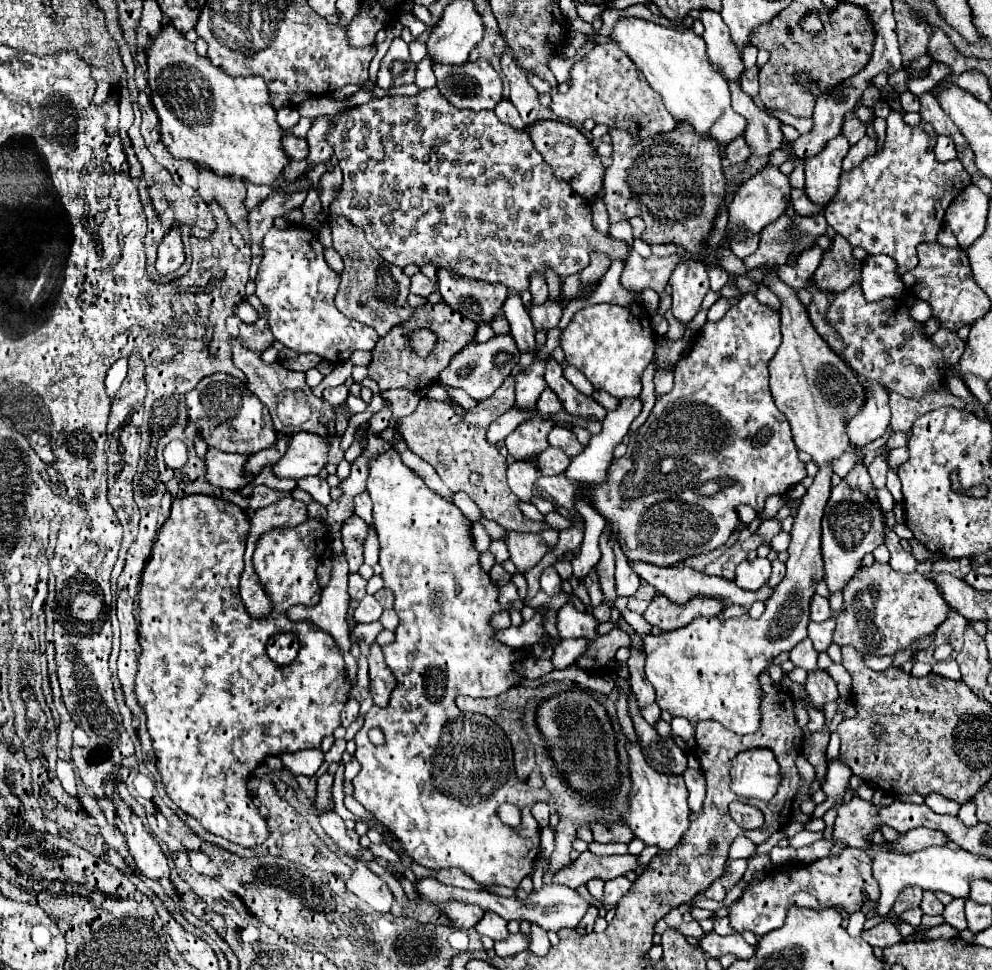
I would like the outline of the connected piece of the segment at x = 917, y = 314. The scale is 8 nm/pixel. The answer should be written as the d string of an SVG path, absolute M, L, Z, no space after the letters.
M914 298L912 308L910 308L910 314L912 314L914 320L918 320L918 322L926 322L926 320L932 316L932 306L930 306L926 300Z

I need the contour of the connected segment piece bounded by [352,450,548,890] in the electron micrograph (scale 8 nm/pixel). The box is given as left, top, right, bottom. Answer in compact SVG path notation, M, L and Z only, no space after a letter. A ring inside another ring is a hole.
M388 450L384 454L380 454L376 460L370 462L370 476L368 476L368 494L374 502L374 526L378 530L378 540L380 540L380 566L382 566L382 578L384 578L384 588L390 588L394 592L394 612L398 614L400 618L400 624L396 628L396 640L390 644L390 646L382 646L382 652L384 652L384 660L386 660L386 666L392 670L392 674L396 676L398 684L392 692L392 698L390 698L390 704L386 708L378 708L374 706L366 716L364 716L364 726L362 730L356 734L356 760L360 762L362 770L360 774L352 780L354 784L354 798L366 808L370 810L378 822L384 824L386 830L390 830L394 836L398 836L398 840L402 842L406 854L418 862L420 866L426 866L426 868L432 868L432 870L442 870L442 868L460 868L464 870L472 880L476 880L478 884L482 886L506 886L506 888L512 888L516 890L520 880L524 876L528 876L534 868L534 862L540 854L540 826L538 822L534 820L530 808L534 802L538 800L548 800L548 792L544 788L528 788L526 782L518 782L516 778L516 772L514 772L514 764L512 764L512 746L506 738L506 734L502 734L502 728L498 724L492 724L488 716L482 716L482 714L472 714L472 712L462 712L458 710L456 706L456 696L460 694L468 694L468 696L476 696L476 698L488 698L488 696L498 696L502 692L506 692L510 686L514 686L518 682L518 674L512 672L512 664L518 662L520 658L514 654L512 648L492 640L494 636L494 628L490 628L488 620L494 612L500 612L500 604L498 604L498 586L490 580L490 576L480 568L478 564L478 556L480 552L474 550L472 546L472 540L470 540L470 520L452 504L452 502L446 502L444 498L436 496L432 490L428 490L424 486L424 482L408 468L404 466L404 462L400 460L400 456L394 452L394 450ZM372 726L378 726L384 730L386 734L386 744L384 746L374 746L370 740L368 740L368 730ZM504 802L510 802L510 804L516 804L522 812L522 822L520 826L512 828L512 826L506 826L502 824L502 820L498 818L498 806L504 804Z

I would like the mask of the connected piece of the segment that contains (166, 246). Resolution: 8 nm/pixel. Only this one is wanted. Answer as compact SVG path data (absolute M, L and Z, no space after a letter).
M172 228L160 248L158 248L158 260L156 260L156 270L158 274L166 276L172 274L174 270L178 270L184 262L184 248L182 248L182 240L180 240L180 232L176 228Z

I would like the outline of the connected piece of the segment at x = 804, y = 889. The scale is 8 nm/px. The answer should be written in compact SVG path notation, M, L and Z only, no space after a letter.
M846 846L838 856L826 856L808 866L800 862L788 862L768 870L762 880L748 884L740 900L728 906L728 918L734 930L752 930L756 936L764 936L784 924L792 906L816 910L842 906L846 912L856 912L862 908L864 896L870 896L874 902L880 896L880 888L870 872L870 860L862 860L862 850Z

